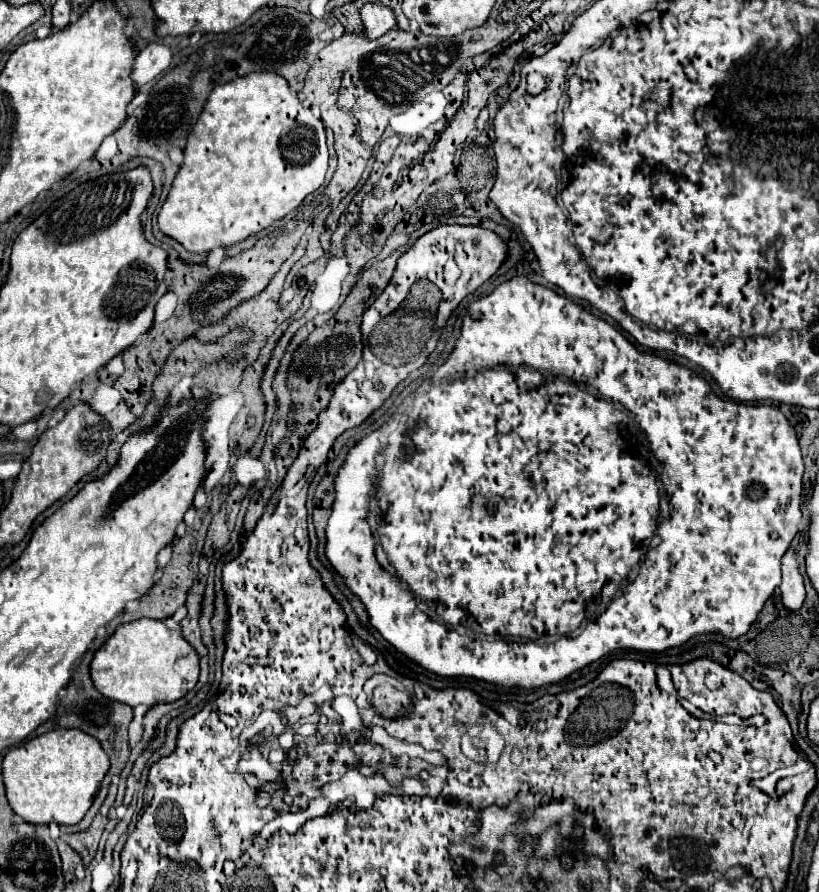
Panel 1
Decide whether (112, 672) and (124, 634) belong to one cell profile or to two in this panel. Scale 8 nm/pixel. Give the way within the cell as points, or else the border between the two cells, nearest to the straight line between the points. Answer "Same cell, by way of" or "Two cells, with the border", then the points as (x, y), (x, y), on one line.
Same cell, by way of (132, 653)

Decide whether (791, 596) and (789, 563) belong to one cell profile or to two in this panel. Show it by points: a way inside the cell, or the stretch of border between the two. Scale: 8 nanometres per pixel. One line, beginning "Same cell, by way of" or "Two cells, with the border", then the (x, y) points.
Same cell, by way of (787, 580)

